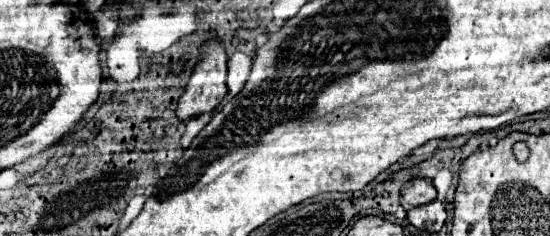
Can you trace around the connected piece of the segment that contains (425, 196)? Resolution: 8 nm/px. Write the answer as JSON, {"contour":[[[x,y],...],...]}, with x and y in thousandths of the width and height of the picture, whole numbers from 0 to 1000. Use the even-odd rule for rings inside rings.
{"contour":[[[756,750],[756,758],[745,758],[742,775],[731,784],[727,835],[731,835],[735,860],[756,877],[756,869],[771,869],[771,860],[789,852],[793,843],[793,801],[789,801],[782,758]]]}

